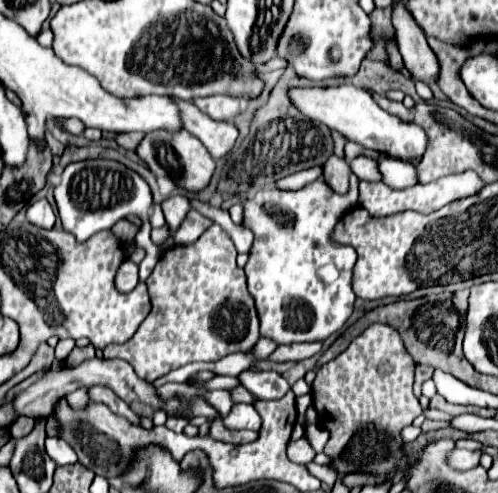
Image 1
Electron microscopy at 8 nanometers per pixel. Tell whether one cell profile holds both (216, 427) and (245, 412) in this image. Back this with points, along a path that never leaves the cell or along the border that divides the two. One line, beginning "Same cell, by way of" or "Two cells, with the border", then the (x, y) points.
Two cells, with the border (221, 417), (224, 426), (226, 428), (229, 428), (230, 430), (240, 431), (246, 429), (258, 433)

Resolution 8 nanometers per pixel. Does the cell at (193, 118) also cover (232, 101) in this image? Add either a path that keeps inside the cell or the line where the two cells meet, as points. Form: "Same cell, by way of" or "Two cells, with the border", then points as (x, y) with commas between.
Two cells, with the border (193, 101), (193, 103), (205, 115), (210, 116), (210, 118), (219, 121), (235, 122)

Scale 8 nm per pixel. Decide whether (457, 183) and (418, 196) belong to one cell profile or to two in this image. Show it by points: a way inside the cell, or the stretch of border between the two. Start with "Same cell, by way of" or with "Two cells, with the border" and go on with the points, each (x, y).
Same cell, by way of (437, 190)

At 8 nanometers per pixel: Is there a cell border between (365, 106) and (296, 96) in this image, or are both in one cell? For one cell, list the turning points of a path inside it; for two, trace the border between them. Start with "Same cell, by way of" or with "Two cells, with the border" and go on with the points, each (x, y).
Same cell, by way of (331, 102)

